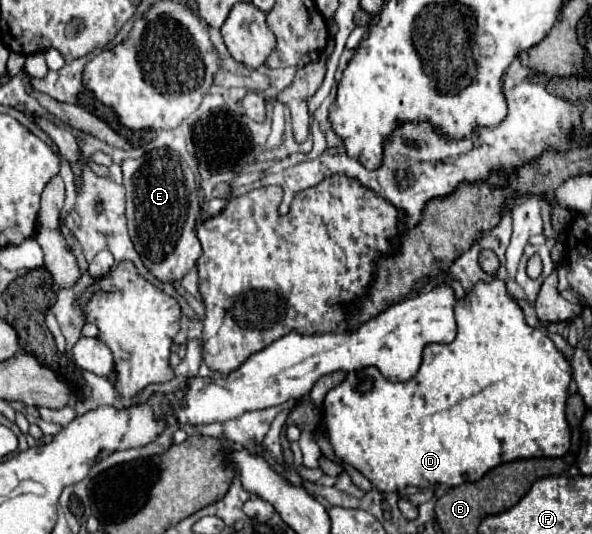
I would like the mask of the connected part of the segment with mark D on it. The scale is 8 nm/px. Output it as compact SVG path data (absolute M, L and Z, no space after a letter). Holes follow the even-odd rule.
M493 279L489 283L479 281L473 285L473 289L463 297L463 303L455 303L455 321L457 321L457 337L453 343L447 345L427 345L423 353L423 363L419 373L403 383L391 383L387 381L375 367L367 367L359 373L349 373L347 379L331 389L325 397L323 405L323 429L329 435L329 441L335 449L335 455L359 469L367 479L373 483L375 489L391 493L391 491L401 491L407 485L413 487L431 487L431 485L447 485L447 487L457 487L467 481L479 481L489 469L515 461L515 459L527 459L527 457L563 457L569 451L569 425L566 419L566 403L569 397L569 383L573 377L573 367L569 359L555 347L555 343L543 335L539 329L533 329L525 323L525 315L517 301L509 295L507 285L503 279ZM361 379L373 379L373 387L367 393L361 393L357 389L357 383Z

